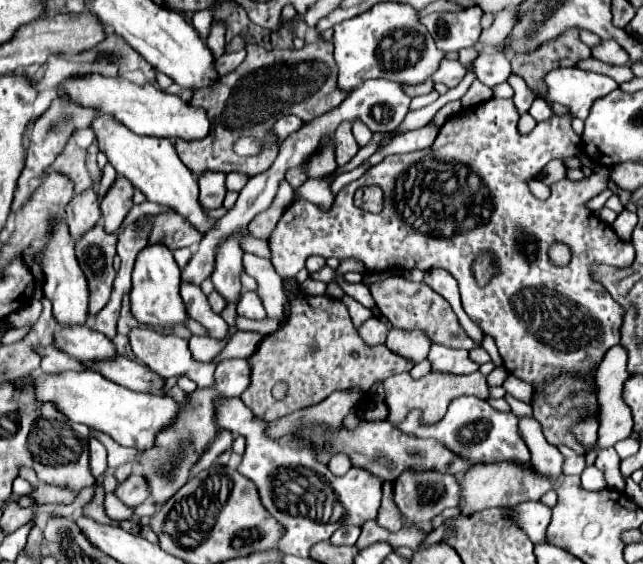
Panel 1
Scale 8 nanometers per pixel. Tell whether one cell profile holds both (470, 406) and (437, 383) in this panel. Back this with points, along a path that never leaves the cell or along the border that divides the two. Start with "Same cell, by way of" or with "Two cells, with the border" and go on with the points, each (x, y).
Two cells, with the border (418, 416), (424, 425), (433, 425), (445, 417), (451, 402), (455, 398), (476, 396), (481, 400), (486, 400)

